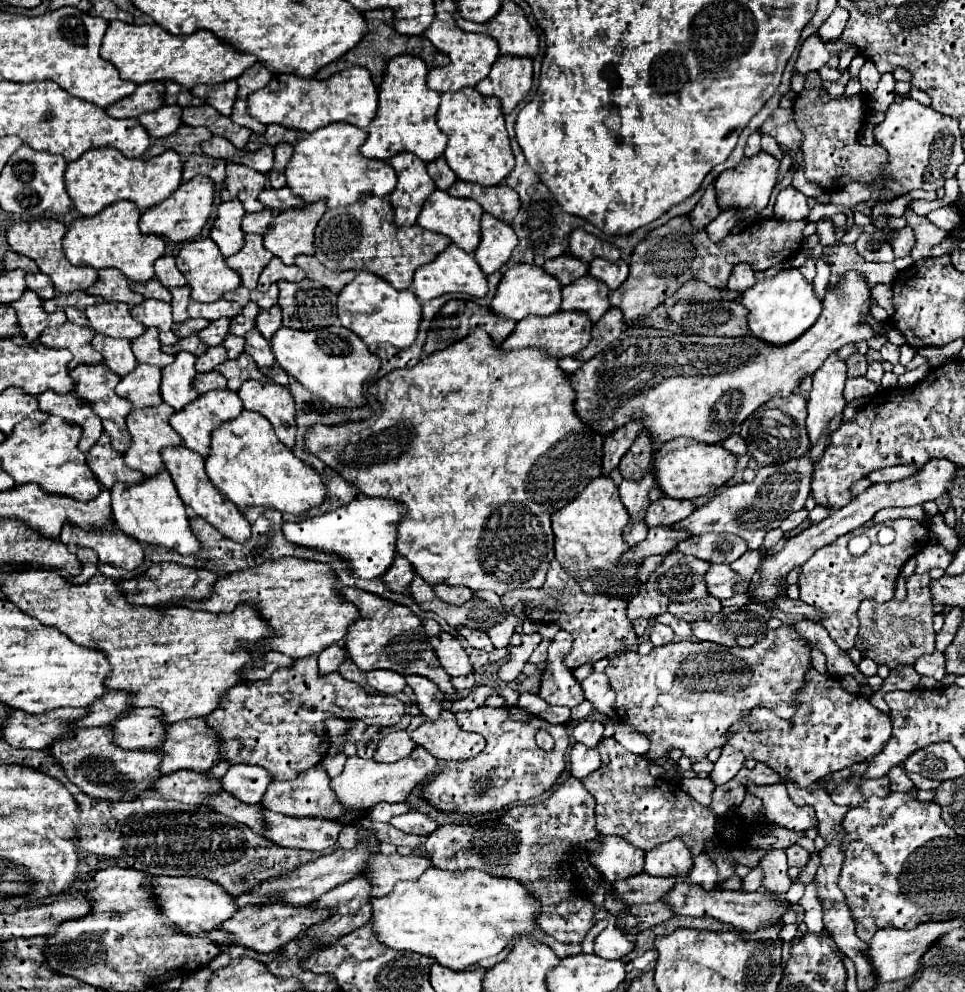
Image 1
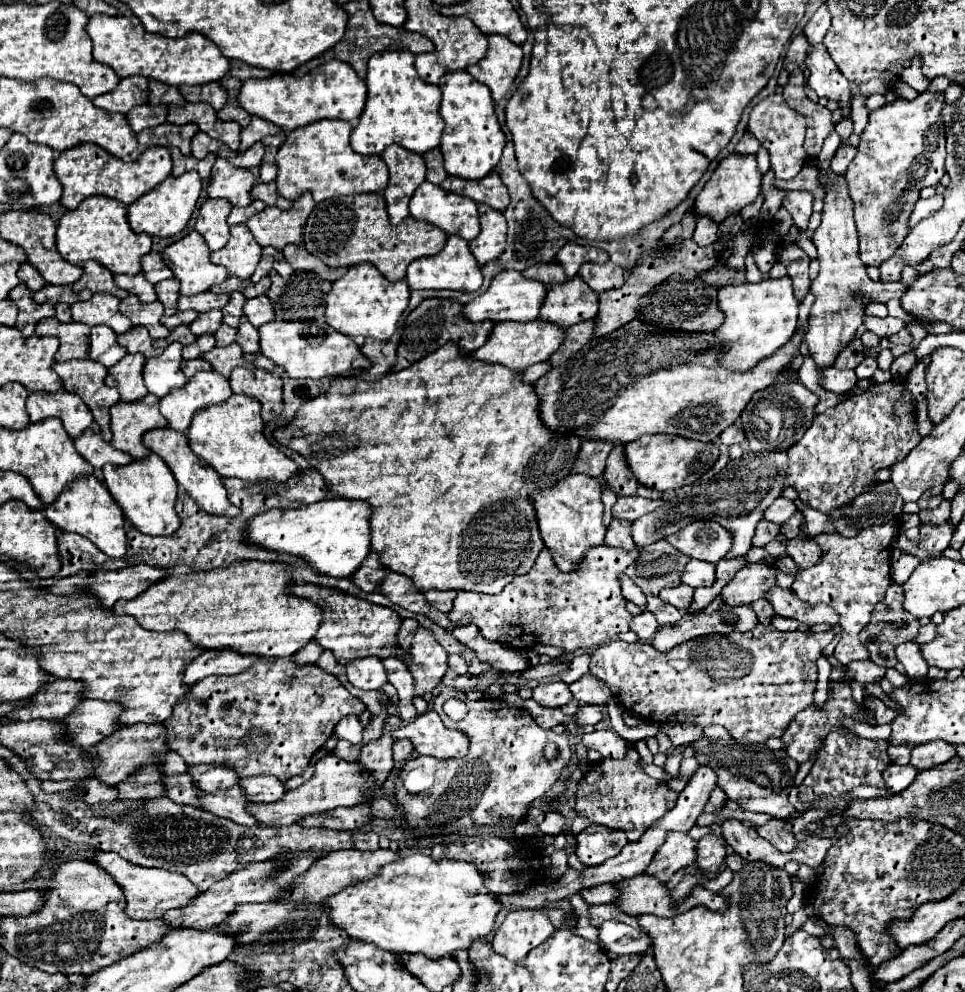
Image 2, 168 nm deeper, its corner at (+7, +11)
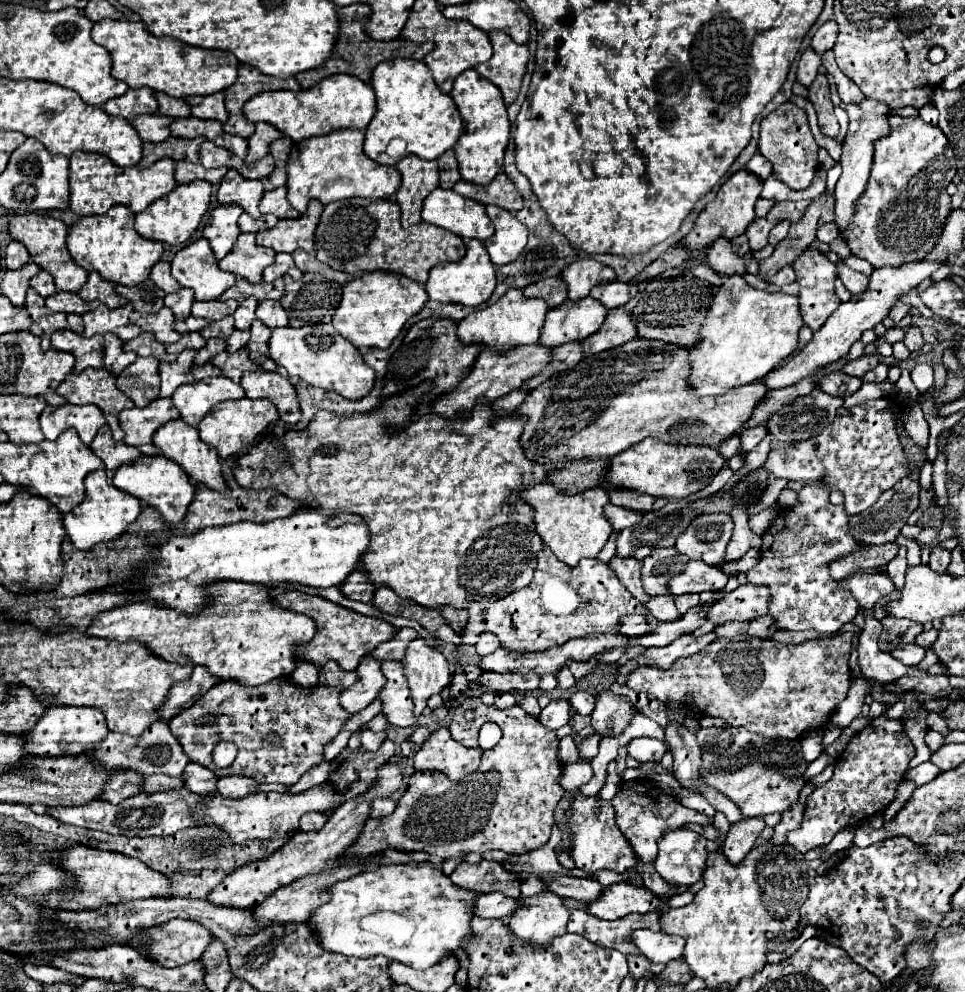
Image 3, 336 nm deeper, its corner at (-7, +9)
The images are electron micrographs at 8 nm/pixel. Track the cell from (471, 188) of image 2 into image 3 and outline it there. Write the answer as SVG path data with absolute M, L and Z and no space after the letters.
M499 172L499 176L495 176L495 180L487 186L479 186L479 184L459 180L453 190L457 194L461 194L465 198L471 198L475 202L481 202L485 206L495 204L495 206L499 206L503 210L509 210L509 212L517 212L523 206L521 194L517 192L515 184L503 172Z

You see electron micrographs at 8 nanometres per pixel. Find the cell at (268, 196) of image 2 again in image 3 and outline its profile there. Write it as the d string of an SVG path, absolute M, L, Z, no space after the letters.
M279 186L279 188L271 190L271 192L265 192L265 196L263 196L261 204L259 204L261 214L275 214L279 220L283 220L283 218L299 218L299 212L295 212L291 208L285 194L287 194L285 186Z

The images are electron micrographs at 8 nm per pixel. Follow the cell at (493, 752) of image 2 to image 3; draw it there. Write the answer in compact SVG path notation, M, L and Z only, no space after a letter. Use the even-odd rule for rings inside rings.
M463 698L461 706L453 714L449 732L453 740L461 742L463 746L479 748L477 736L479 736L479 728L485 722L495 722L501 728L503 736L495 748L483 752L481 764L471 776L465 776L459 784L455 784L447 780L447 776L443 776L441 772L415 772L409 778L407 790L397 800L395 812L379 820L367 818L357 840L351 846L347 846L347 850L341 854L343 862L363 864L369 856L381 854L387 848L401 850L401 852L427 852L427 854L437 854L447 860L447 858L457 858L467 852L483 854L487 850L503 850L507 854L527 854L547 844L551 836L551 828L553 828L553 810L557 802L561 800L561 796L565 794L565 790L559 786L561 762L557 758L559 740L555 732L551 732L549 728L543 728L539 720L529 716L519 704L515 704L513 708L499 710L495 706L485 706L479 698ZM467 710L475 712L475 718L469 722L465 718Z

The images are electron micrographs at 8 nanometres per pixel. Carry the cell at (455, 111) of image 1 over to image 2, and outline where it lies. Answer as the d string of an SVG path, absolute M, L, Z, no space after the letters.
M463 70L445 74L439 82L439 88L443 92L439 114L445 122L439 148L443 152L445 170L451 176L479 180L495 170L505 148L505 134L497 122L489 88L481 86L481 82Z

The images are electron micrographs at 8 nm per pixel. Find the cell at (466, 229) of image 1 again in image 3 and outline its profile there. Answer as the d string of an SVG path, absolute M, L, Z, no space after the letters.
M435 188L423 202L421 218L423 222L445 228L461 238L477 238L483 242L493 236L485 206L463 198L453 190Z

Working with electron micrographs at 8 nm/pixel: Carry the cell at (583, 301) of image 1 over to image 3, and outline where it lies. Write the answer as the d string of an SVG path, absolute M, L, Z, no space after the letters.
M587 296L587 300L579 300L579 304L567 304L565 300L563 308L553 308L547 312L537 344L557 348L567 342L583 340L601 328L605 316L607 310L603 304L595 304L591 296Z

